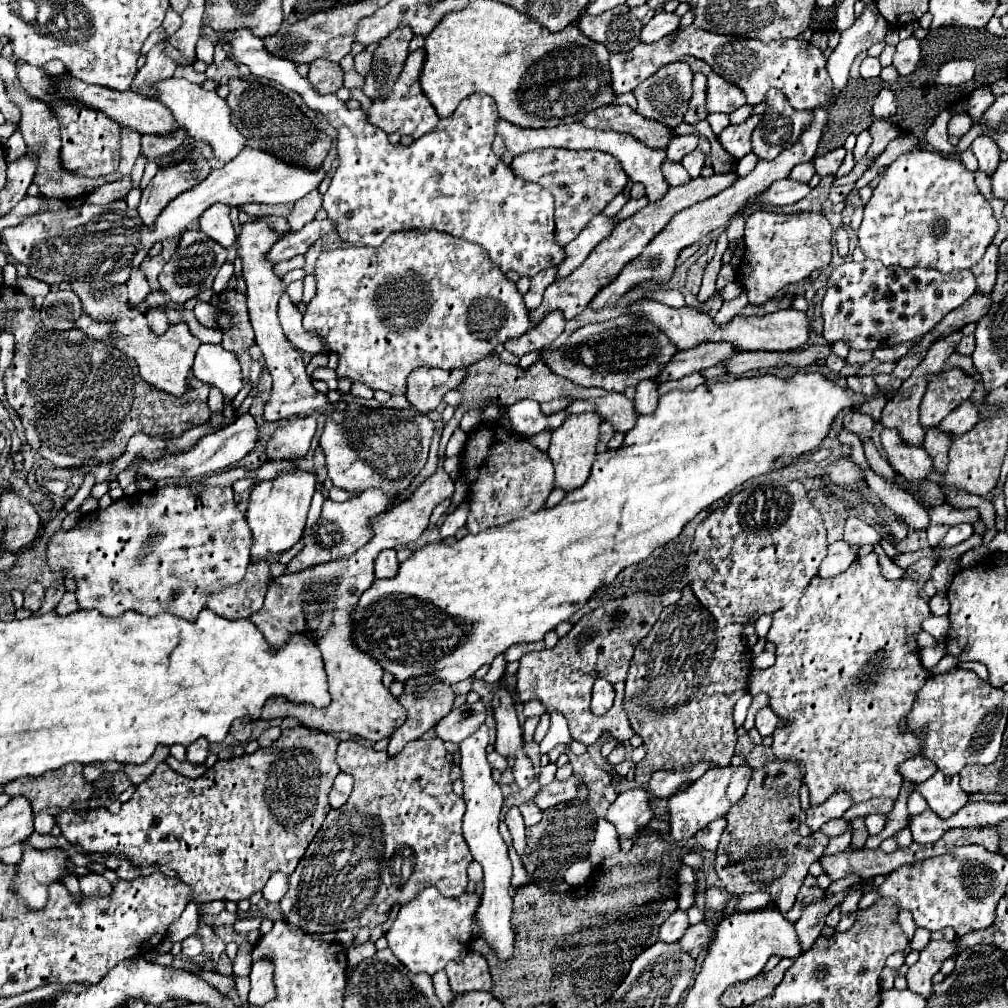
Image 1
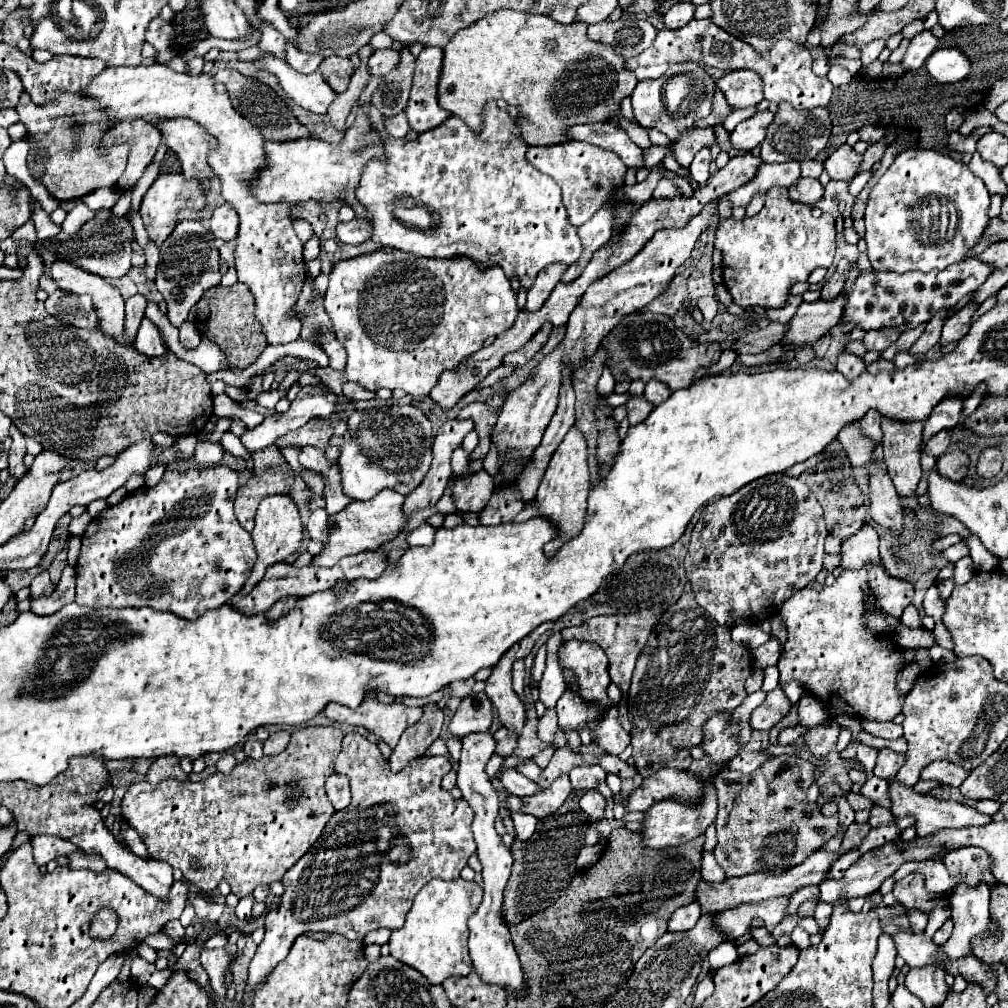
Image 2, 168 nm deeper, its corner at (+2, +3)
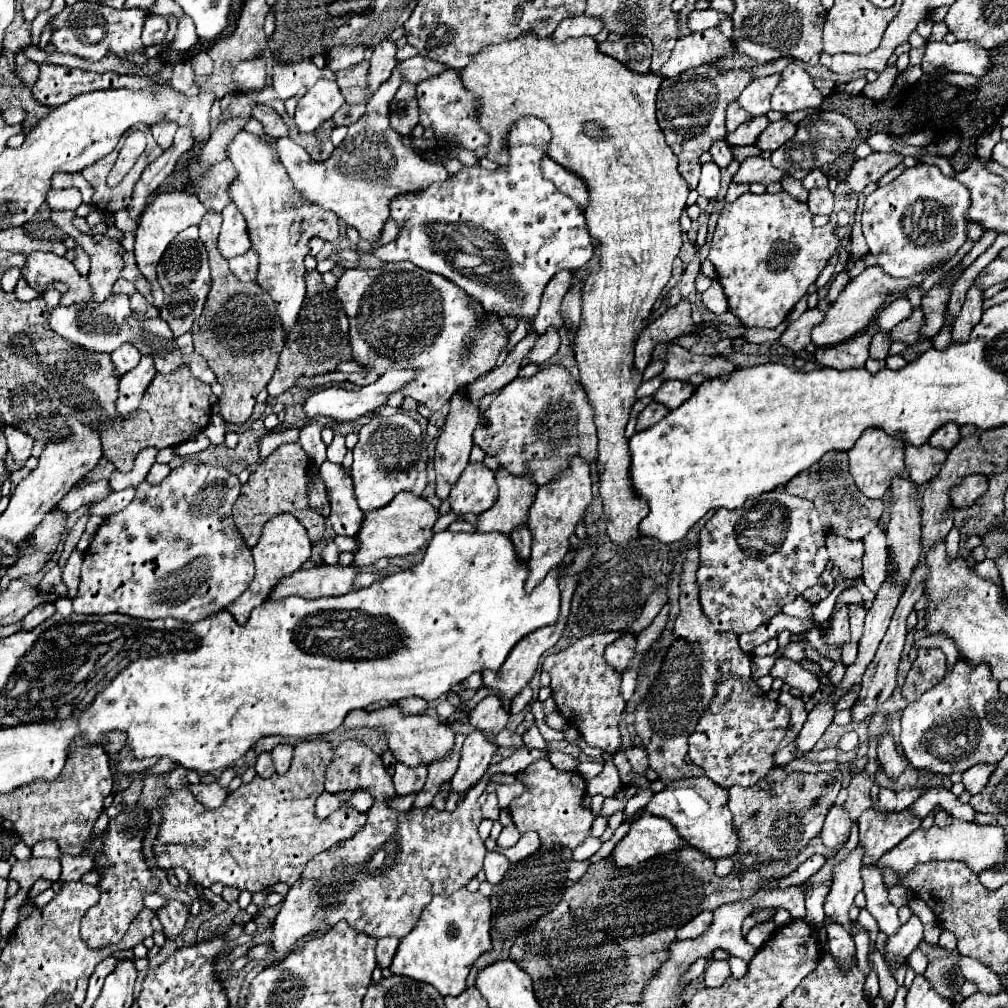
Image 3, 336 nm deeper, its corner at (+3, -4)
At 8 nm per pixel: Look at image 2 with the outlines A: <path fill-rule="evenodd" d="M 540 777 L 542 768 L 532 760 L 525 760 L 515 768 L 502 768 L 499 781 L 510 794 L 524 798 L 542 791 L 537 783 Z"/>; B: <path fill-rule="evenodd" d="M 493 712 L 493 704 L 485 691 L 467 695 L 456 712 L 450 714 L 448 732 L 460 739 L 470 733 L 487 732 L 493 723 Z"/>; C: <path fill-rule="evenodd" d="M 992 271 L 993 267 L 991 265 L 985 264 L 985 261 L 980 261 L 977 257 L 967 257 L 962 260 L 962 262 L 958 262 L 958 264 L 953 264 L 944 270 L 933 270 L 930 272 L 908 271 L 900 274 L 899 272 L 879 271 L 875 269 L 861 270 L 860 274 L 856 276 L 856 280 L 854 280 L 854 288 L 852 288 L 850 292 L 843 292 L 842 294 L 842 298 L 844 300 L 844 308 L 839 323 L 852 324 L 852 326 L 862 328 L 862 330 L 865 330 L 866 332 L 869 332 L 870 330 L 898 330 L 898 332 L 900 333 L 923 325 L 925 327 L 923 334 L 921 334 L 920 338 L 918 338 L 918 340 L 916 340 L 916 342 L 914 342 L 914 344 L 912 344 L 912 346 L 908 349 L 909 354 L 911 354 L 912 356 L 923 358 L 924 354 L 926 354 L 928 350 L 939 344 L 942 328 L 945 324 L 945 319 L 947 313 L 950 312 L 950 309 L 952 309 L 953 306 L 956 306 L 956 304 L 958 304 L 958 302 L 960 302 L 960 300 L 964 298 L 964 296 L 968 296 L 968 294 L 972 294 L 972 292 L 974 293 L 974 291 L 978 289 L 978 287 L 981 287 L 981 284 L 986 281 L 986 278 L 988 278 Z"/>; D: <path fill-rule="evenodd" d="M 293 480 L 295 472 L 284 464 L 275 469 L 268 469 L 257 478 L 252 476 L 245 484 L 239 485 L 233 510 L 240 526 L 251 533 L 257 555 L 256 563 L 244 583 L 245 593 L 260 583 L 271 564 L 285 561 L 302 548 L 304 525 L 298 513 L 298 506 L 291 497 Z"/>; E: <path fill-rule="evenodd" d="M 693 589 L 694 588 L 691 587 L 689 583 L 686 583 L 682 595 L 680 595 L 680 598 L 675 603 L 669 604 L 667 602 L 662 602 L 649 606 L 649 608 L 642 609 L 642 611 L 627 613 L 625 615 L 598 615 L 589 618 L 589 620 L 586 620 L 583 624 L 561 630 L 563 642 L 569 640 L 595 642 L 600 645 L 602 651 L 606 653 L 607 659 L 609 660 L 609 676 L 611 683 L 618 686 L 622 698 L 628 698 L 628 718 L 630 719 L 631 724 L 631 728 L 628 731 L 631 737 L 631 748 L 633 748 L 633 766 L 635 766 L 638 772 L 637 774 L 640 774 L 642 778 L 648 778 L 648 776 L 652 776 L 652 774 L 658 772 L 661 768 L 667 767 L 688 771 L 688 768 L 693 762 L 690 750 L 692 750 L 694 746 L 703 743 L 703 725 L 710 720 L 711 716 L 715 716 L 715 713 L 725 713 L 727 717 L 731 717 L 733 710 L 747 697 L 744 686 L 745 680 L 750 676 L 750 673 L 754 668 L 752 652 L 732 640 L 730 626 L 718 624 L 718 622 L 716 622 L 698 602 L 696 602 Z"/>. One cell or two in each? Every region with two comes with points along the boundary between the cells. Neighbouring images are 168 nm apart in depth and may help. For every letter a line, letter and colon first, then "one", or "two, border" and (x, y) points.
A: two, border (514, 769), (517, 769), (536, 783)
B: one
C: two, border (949, 310), (942, 308), (923, 325)
D: two, border (290, 495), (288, 493), (267, 495), (257, 506), (251, 533)
E: two, border (670, 604), (658, 618), (644, 646), (637, 654), (627, 697)

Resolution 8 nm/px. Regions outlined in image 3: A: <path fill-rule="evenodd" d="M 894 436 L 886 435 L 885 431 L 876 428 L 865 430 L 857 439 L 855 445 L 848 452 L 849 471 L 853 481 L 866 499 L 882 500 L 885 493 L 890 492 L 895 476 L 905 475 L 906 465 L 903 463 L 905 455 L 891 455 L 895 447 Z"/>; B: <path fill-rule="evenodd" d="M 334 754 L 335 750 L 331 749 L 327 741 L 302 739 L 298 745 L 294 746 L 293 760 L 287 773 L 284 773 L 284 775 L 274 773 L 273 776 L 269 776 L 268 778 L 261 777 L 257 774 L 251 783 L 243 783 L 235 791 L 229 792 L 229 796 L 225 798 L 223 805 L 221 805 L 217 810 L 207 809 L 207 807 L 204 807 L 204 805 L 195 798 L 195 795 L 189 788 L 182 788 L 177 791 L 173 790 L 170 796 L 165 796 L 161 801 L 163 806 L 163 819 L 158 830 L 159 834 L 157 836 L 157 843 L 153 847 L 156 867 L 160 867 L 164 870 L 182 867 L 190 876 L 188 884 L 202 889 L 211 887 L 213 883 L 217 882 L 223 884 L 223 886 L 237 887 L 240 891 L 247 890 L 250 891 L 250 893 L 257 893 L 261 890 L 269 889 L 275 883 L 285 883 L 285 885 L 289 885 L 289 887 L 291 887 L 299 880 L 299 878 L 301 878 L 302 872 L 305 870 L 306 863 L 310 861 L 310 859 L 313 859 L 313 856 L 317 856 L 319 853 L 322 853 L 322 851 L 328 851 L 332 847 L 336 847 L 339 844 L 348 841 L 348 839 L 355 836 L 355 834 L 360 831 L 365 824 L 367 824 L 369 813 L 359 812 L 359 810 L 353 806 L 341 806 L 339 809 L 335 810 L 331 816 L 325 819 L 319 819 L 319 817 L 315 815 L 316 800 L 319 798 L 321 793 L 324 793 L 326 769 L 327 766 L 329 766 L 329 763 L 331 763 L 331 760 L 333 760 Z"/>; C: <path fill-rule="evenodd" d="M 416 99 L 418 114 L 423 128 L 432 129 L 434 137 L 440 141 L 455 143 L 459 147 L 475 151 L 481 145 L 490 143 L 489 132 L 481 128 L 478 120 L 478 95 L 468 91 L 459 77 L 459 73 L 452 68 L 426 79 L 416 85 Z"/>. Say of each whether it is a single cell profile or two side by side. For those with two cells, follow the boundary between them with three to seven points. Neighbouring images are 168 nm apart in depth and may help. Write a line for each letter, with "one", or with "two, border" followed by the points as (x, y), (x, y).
A: one
B: one
C: one

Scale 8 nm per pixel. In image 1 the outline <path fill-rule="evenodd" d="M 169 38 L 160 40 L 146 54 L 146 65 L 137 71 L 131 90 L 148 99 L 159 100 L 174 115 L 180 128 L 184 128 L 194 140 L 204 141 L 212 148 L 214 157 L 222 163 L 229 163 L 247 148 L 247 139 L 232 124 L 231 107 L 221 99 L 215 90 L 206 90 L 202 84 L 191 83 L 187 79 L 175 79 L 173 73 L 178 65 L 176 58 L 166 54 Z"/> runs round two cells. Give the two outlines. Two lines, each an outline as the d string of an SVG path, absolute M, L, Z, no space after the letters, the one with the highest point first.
M169 38L160 40L146 54L146 65L137 71L131 90L140 93L148 99L157 100L157 94L154 93L153 84L159 83L159 80L173 77L173 73L178 65L176 58L170 58L166 54L166 45Z
M174 77L159 80L159 83L153 84L153 90L157 94L157 100L174 115L179 127L184 128L194 140L204 141L210 145L218 161L229 163L244 148L247 148L247 139L232 124L231 107L225 99L218 96L215 90L206 90L202 84L198 85L185 78L175 79Z

